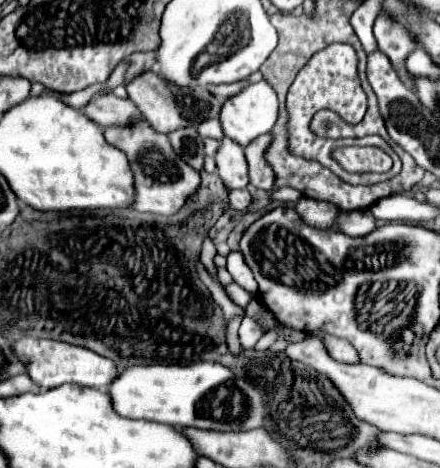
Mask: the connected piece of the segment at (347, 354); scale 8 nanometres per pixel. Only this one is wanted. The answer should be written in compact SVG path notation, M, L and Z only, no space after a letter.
M319 330L317 334L323 334L325 344L327 344L327 352L329 352L337 362L347 362L347 364L355 364L355 362L359 362L359 356L355 354L355 348L353 348L347 340L329 336L329 334L321 332L321 330Z

